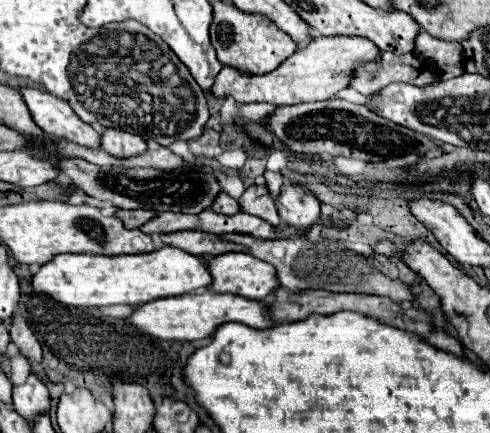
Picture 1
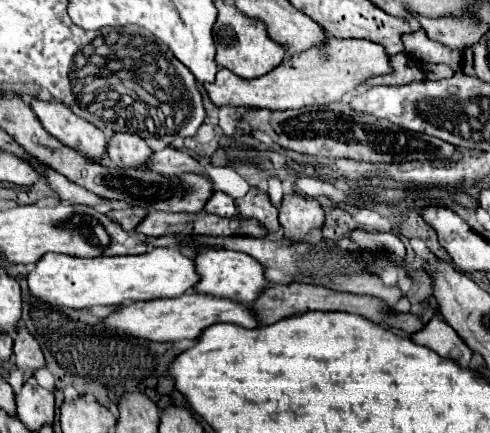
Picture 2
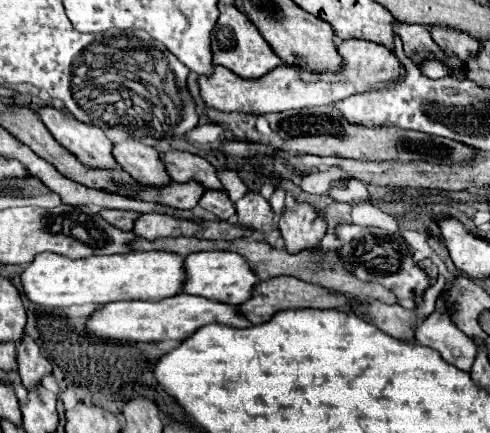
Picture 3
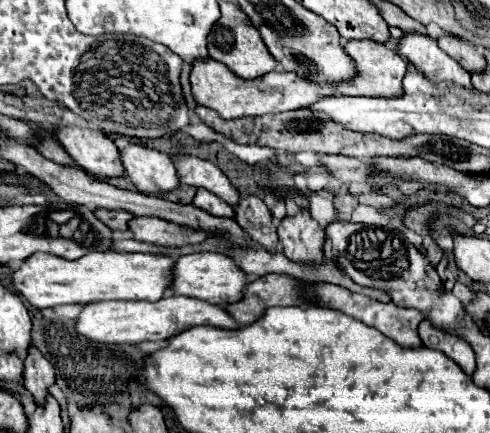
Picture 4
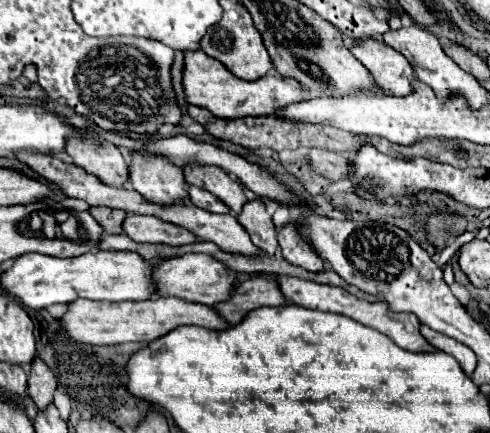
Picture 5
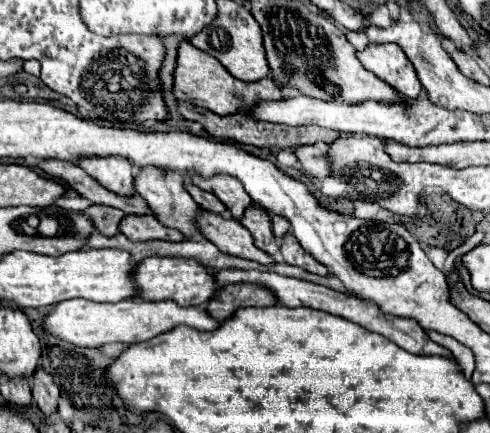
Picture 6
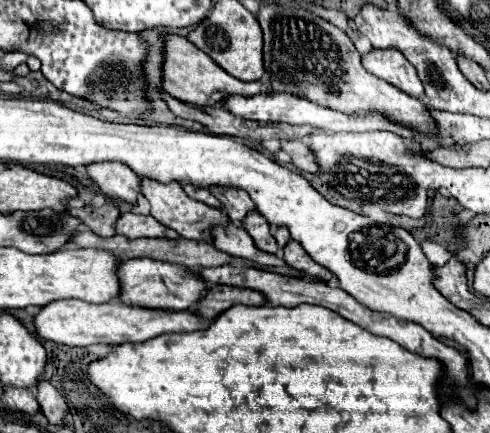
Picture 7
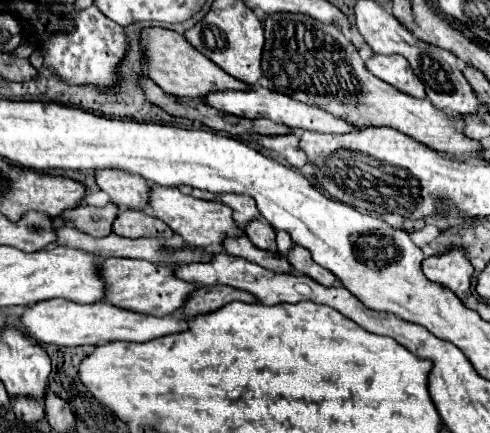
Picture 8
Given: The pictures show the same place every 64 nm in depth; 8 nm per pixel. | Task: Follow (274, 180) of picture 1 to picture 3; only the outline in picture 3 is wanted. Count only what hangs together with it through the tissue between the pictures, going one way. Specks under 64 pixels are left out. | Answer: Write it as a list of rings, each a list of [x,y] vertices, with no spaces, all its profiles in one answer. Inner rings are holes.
[[[282,188],[274,190],[274,194],[270,198],[270,206],[276,212],[276,216],[282,216],[282,212],[284,212],[284,190]]]

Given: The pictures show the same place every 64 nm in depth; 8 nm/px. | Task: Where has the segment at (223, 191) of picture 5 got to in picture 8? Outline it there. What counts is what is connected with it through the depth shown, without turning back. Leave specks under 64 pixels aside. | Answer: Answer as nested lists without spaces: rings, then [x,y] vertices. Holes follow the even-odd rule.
[[[220,196],[220,200],[224,200],[224,204],[228,204],[234,210],[234,220],[236,224],[240,224],[240,228],[260,218],[256,202],[248,200],[248,196]]]

